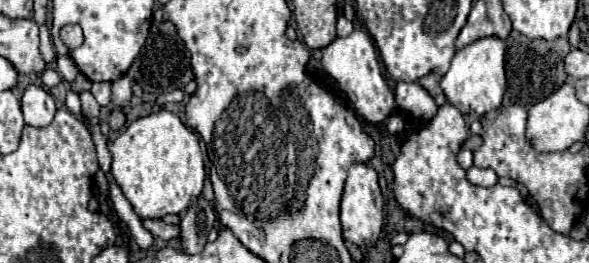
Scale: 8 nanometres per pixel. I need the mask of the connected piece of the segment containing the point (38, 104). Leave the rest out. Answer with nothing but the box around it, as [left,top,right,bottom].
[20,84,56,126]

